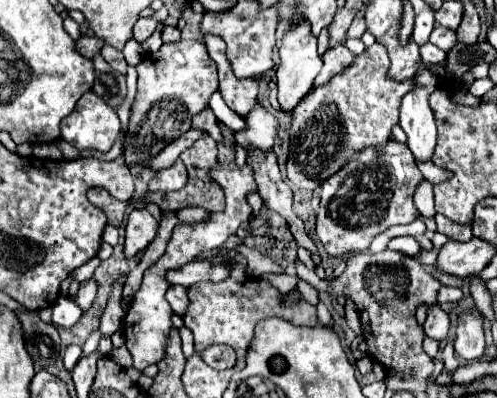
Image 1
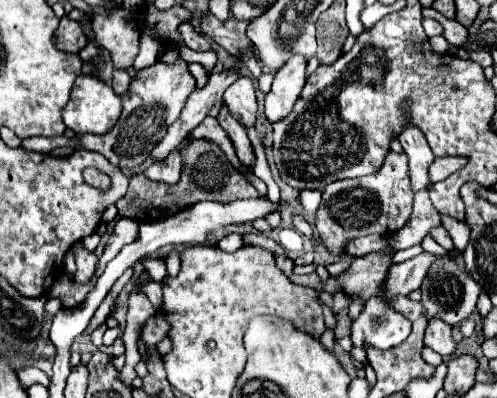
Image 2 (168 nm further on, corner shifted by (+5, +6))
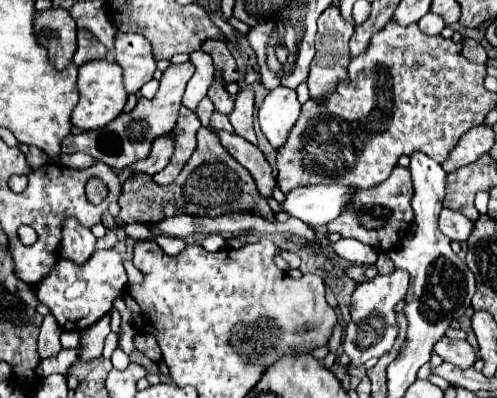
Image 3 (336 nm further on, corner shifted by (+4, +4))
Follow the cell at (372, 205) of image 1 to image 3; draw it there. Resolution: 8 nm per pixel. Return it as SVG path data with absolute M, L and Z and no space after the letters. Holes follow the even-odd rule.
M397 165L391 171L389 179L385 179L383 183L371 189L357 189L353 203L349 203L349 207L345 207L345 211L333 223L327 225L327 229L329 233L339 233L341 237L357 239L377 249L379 253L387 253L403 239L403 235L411 227L411 221L413 221L411 195L413 195L413 187L411 187L409 169Z

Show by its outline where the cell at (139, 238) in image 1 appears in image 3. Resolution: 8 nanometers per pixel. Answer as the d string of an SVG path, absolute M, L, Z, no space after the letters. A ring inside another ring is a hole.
M109 247L105 251L95 251L85 265L75 265L73 261L61 259L53 273L39 283L37 297L51 309L51 315L57 319L59 327L65 331L81 331L97 323L111 309L113 299L125 291L125 285L127 273L121 255L115 247Z

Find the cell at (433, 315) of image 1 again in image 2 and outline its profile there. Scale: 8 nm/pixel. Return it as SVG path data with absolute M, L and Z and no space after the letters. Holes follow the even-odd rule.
M430 321L426 327L424 345L440 353L442 357L452 357L456 351L456 343L452 339L452 327L444 325L444 321Z

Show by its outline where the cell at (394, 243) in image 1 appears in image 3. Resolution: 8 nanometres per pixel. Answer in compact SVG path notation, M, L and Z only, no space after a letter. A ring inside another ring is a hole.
M443 209L439 215L439 229L443 235L447 235L451 241L467 241L471 229L473 229L473 221L465 219L461 213L457 211L449 211Z

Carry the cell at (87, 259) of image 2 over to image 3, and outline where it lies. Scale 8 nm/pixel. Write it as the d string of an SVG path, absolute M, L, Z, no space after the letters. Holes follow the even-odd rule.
M65 219L61 251L59 251L61 259L69 259L77 265L83 265L93 255L95 243L97 239L89 229L81 227L75 219Z

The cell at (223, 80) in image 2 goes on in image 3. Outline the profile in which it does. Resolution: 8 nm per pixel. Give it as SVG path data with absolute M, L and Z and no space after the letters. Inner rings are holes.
M171 131L169 135L161 135L159 139L153 141L153 149L145 161L137 161L129 169L147 173L147 175L155 175L167 167L169 159L173 157L173 151L175 151L175 133Z

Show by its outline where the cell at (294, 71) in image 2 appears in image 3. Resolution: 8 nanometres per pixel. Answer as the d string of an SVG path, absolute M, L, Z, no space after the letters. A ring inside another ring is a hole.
M275 87L273 91L269 91L263 105L259 107L259 125L273 149L285 143L293 123L299 117L299 111L301 103L295 89Z

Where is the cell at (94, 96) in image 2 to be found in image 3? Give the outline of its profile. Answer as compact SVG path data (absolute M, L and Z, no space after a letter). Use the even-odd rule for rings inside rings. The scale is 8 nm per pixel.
M89 61L79 67L79 103L71 113L71 123L83 131L101 129L123 113L127 91L121 79L121 67L115 61Z

